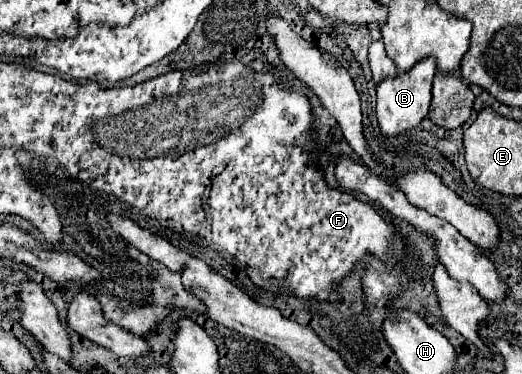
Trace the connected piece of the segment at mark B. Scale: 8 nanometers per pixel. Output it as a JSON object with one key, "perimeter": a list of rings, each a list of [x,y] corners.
{"perimeter":[[[424,59],[424,61],[418,61],[418,65],[414,65],[408,73],[402,73],[394,79],[384,79],[376,87],[376,95],[378,95],[376,117],[378,117],[382,135],[398,137],[402,131],[410,131],[422,123],[430,107],[430,87],[432,87],[434,73],[436,73],[434,59]]]}

